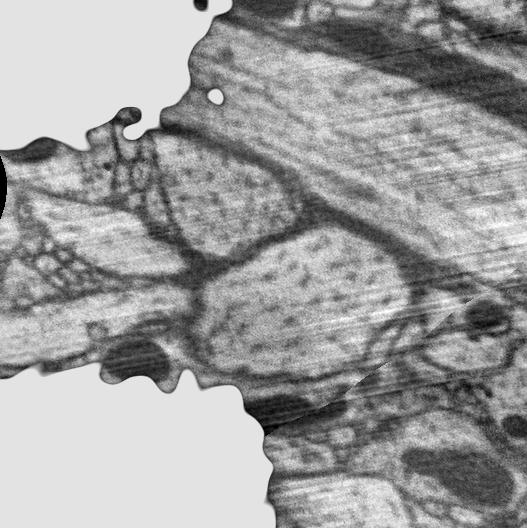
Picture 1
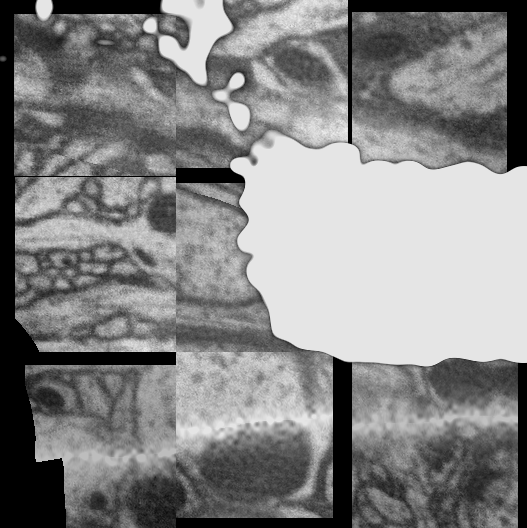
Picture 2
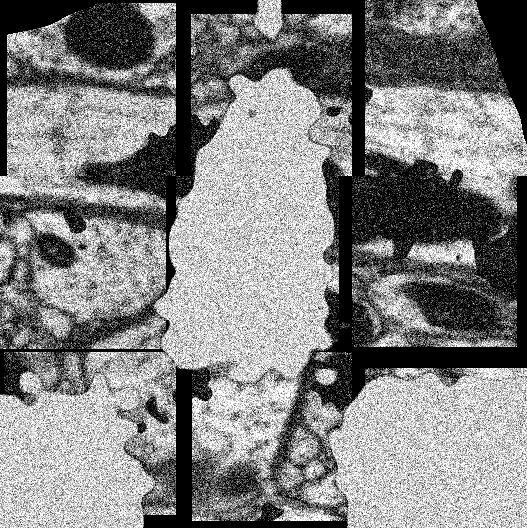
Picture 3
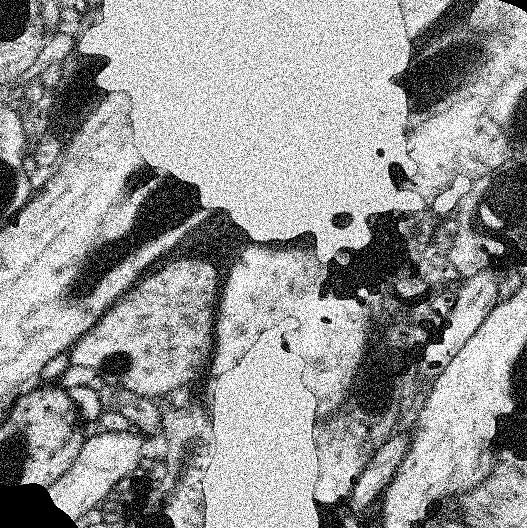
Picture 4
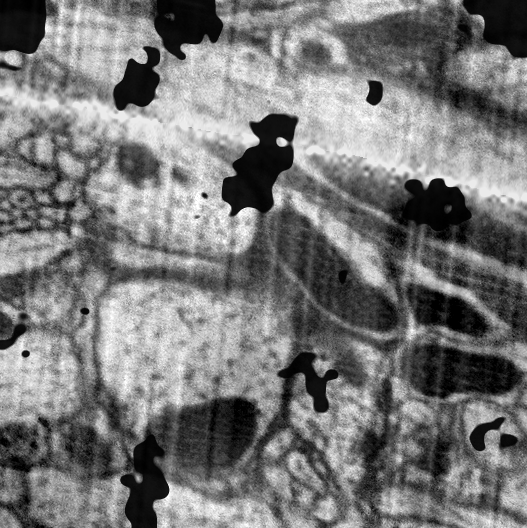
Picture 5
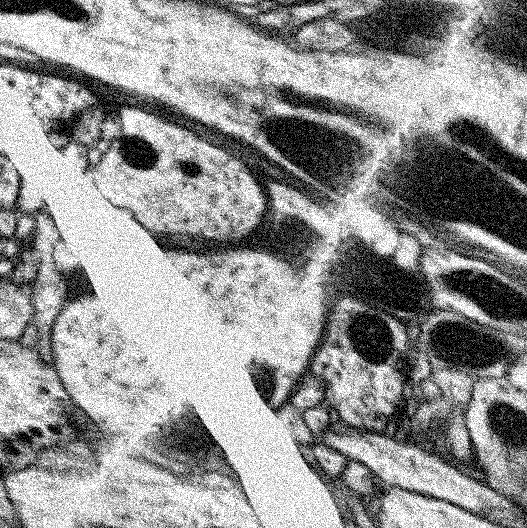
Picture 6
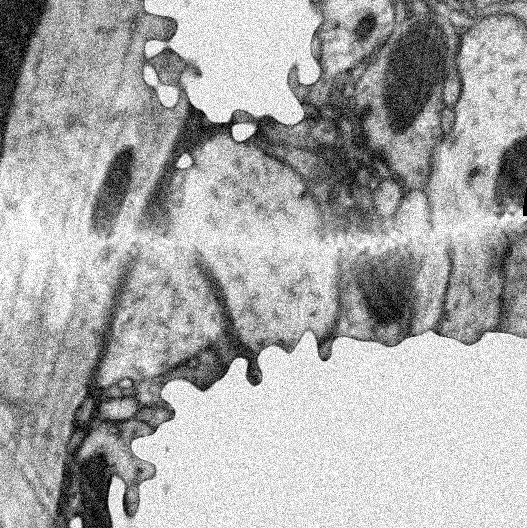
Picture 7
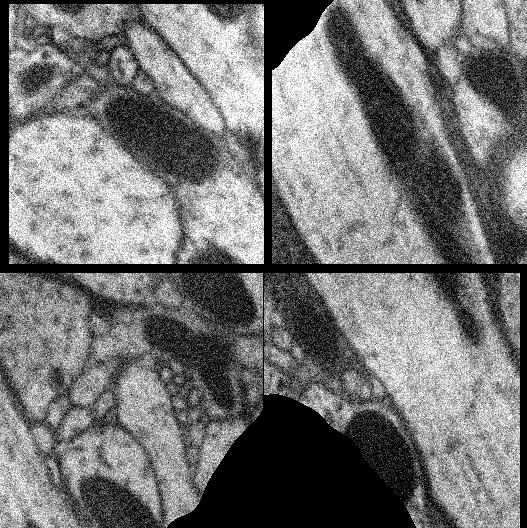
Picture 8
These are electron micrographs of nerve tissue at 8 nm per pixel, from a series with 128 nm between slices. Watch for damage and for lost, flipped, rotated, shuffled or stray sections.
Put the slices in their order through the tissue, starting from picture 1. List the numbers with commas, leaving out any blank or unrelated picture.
1, 7, 8, 4, 3, 6, 5, 2

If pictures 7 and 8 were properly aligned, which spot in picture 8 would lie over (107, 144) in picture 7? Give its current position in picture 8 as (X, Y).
(415, 226)

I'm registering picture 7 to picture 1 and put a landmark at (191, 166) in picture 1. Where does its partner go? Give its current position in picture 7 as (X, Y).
(124, 342)

